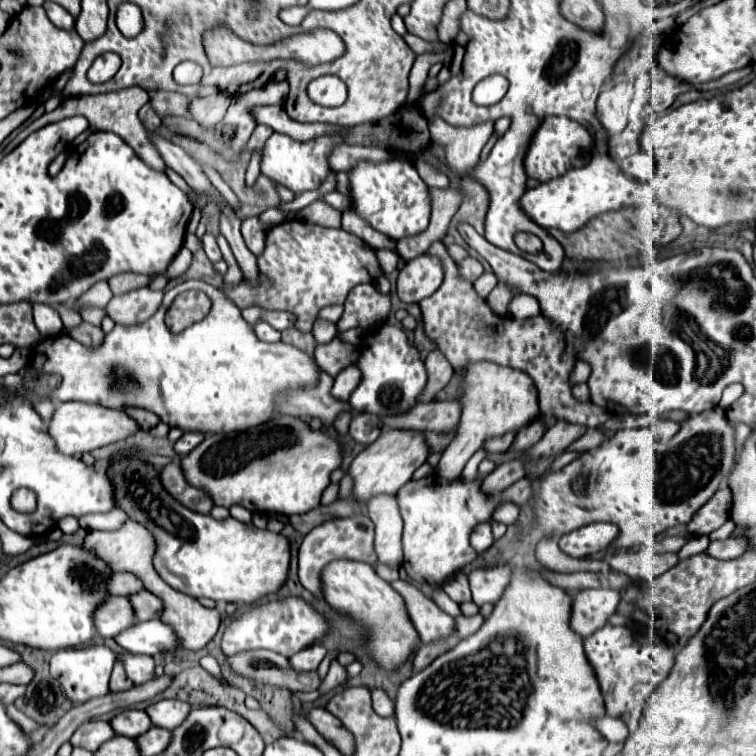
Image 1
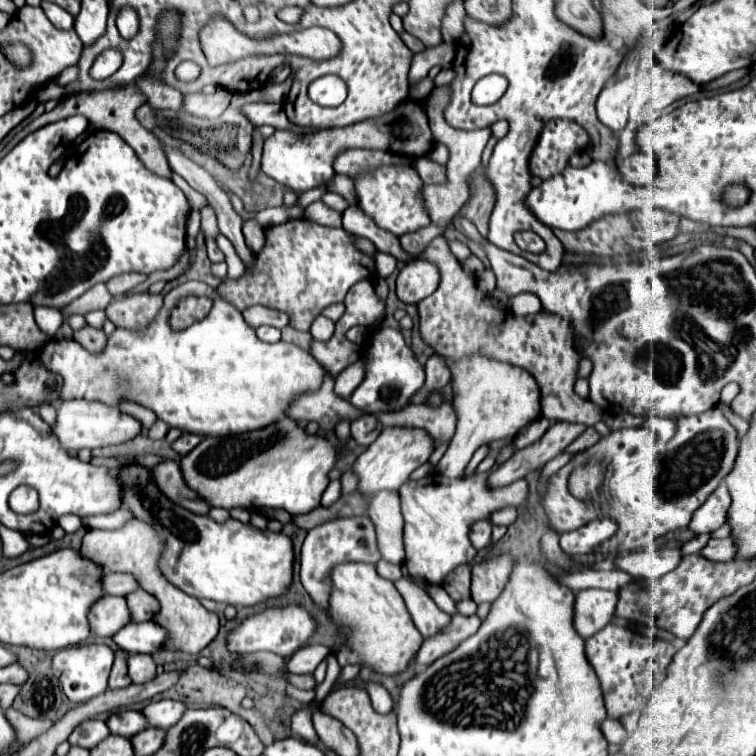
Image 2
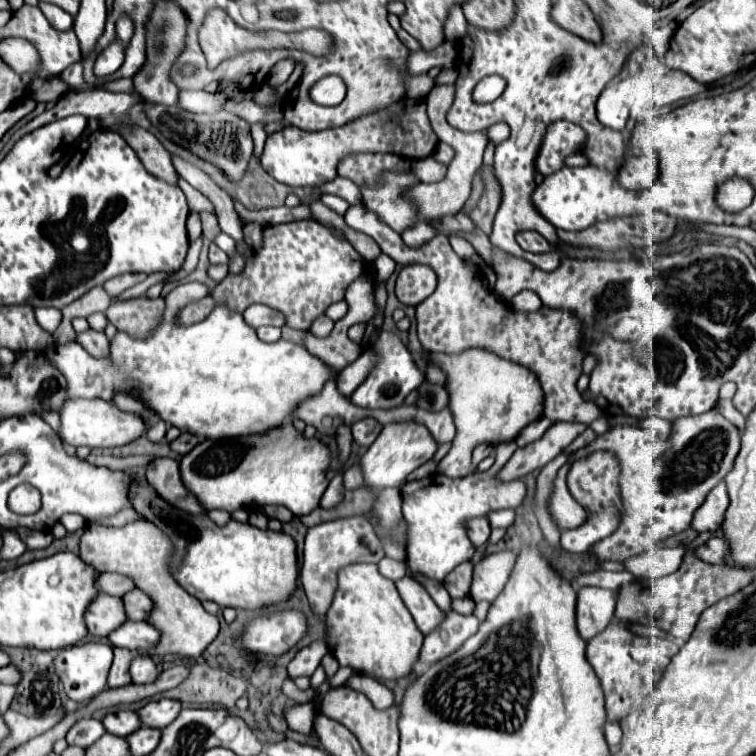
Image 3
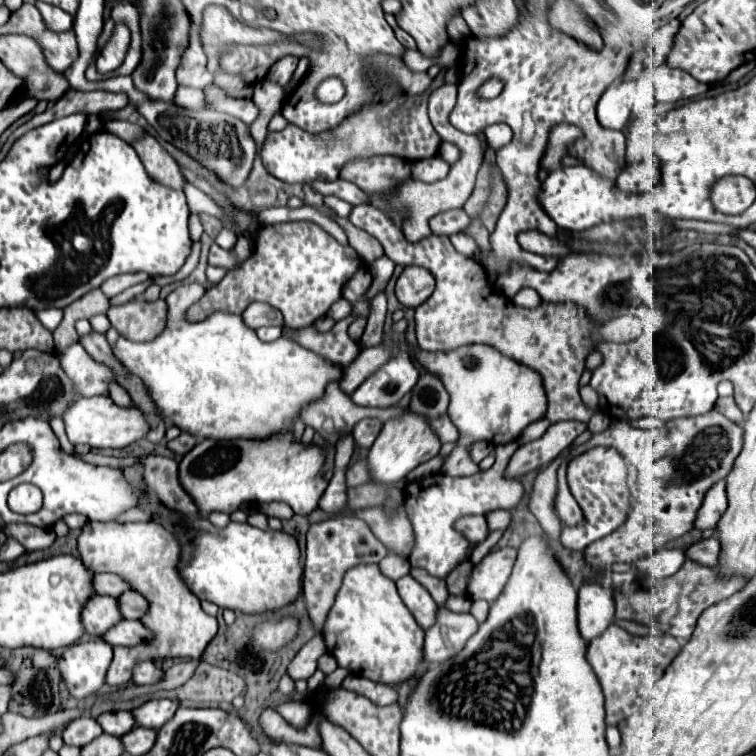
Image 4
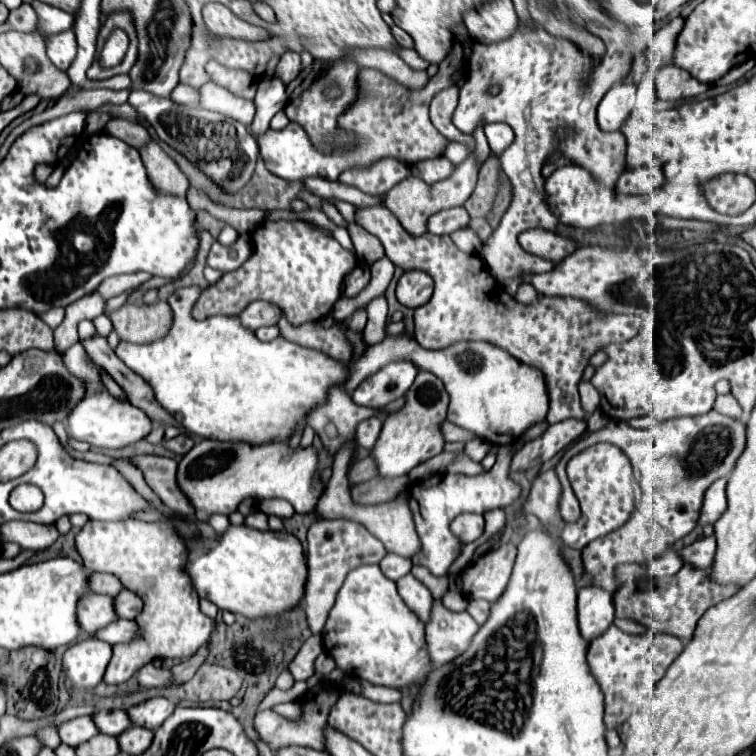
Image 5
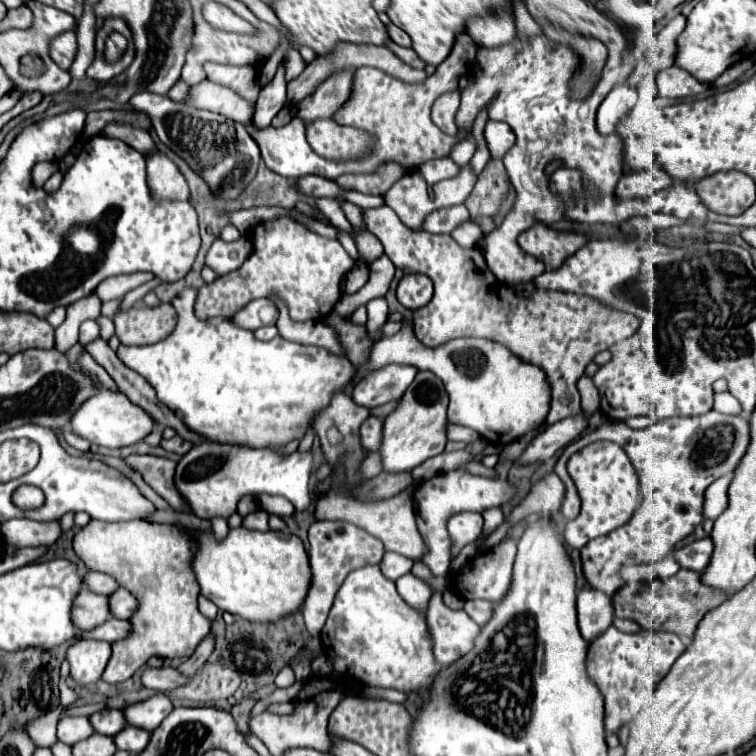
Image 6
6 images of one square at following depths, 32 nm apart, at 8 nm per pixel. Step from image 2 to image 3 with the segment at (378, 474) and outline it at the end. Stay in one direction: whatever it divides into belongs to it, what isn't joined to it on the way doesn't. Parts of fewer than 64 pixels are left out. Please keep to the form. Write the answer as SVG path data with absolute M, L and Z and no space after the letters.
M402 422L402 424L386 424L378 436L378 440L366 450L366 454L360 458L360 470L364 476L364 488L376 492L382 488L400 488L408 474L428 462L432 454L436 452L436 442L426 426L414 424L414 422Z

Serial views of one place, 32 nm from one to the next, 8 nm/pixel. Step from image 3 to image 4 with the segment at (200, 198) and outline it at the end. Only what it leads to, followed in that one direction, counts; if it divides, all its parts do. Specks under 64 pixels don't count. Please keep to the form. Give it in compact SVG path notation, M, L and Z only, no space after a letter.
M184 184L184 194L188 198L188 206L192 212L200 214L200 212L206 212L206 214L212 214L212 216L218 216L222 214L222 210L198 188L194 188L192 184Z

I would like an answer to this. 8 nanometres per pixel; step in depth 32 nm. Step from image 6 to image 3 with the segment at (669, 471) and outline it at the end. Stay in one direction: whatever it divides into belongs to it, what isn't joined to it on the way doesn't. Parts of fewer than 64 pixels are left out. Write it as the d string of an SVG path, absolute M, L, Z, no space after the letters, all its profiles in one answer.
M716 408L700 416L684 416L674 420L674 430L668 440L650 442L650 430L640 426L612 428L608 434L598 436L590 446L574 452L570 460L558 470L552 494L548 498L548 510L561 531L579 527L589 516L588 510L578 504L566 488L568 470L572 462L600 450L614 454L622 466L620 494L624 504L620 508L618 530L608 540L596 544L592 554L600 560L620 562L646 552L668 536L678 534L690 526L694 512L706 500L708 492L732 470L734 458L740 450L740 432Z

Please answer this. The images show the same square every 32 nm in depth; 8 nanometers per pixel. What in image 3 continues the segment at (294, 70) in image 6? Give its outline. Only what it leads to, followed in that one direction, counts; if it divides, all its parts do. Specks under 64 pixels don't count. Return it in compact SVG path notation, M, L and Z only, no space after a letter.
M282 60L282 64L276 64L272 68L272 72L268 74L268 84L270 86L278 86L278 84L284 84L288 80L288 76L292 74L294 70L294 64L292 60Z

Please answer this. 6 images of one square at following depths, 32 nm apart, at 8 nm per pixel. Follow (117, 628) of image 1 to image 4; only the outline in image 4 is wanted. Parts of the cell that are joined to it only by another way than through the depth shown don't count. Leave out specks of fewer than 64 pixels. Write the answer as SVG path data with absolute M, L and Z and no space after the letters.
M96 594L88 604L84 606L84 628L86 632L96 638L104 636L112 626L116 626L122 620L120 604L112 596Z

